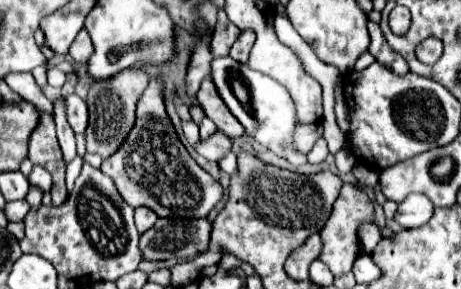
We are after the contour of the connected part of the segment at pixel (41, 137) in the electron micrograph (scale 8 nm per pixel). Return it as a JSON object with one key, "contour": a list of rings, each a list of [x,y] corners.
{"contour":[[[44,114],[40,116],[40,124],[32,132],[30,138],[30,152],[28,158],[32,164],[46,168],[52,178],[52,204],[60,206],[66,200],[66,186],[64,186],[64,162],[62,162],[62,152],[56,140],[56,128],[52,116]]]}

